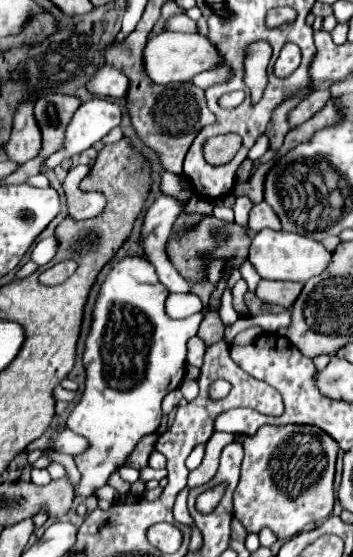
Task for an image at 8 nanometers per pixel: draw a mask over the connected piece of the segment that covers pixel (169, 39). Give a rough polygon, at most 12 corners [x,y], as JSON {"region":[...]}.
{"region":[[204,35],[148,39],[144,65],[160,85],[192,81],[222,65]]}

